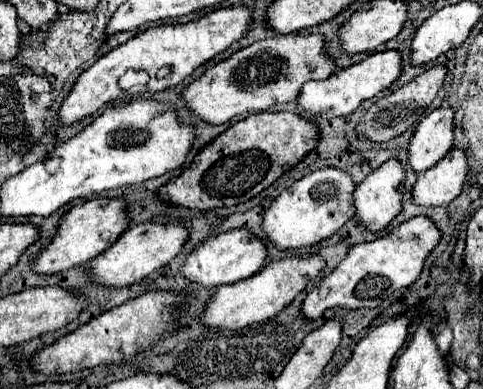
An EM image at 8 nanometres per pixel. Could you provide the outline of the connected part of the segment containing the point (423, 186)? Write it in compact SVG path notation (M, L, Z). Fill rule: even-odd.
M452 149L434 167L420 173L412 187L414 205L448 205L454 201L466 181L466 155L462 149Z

